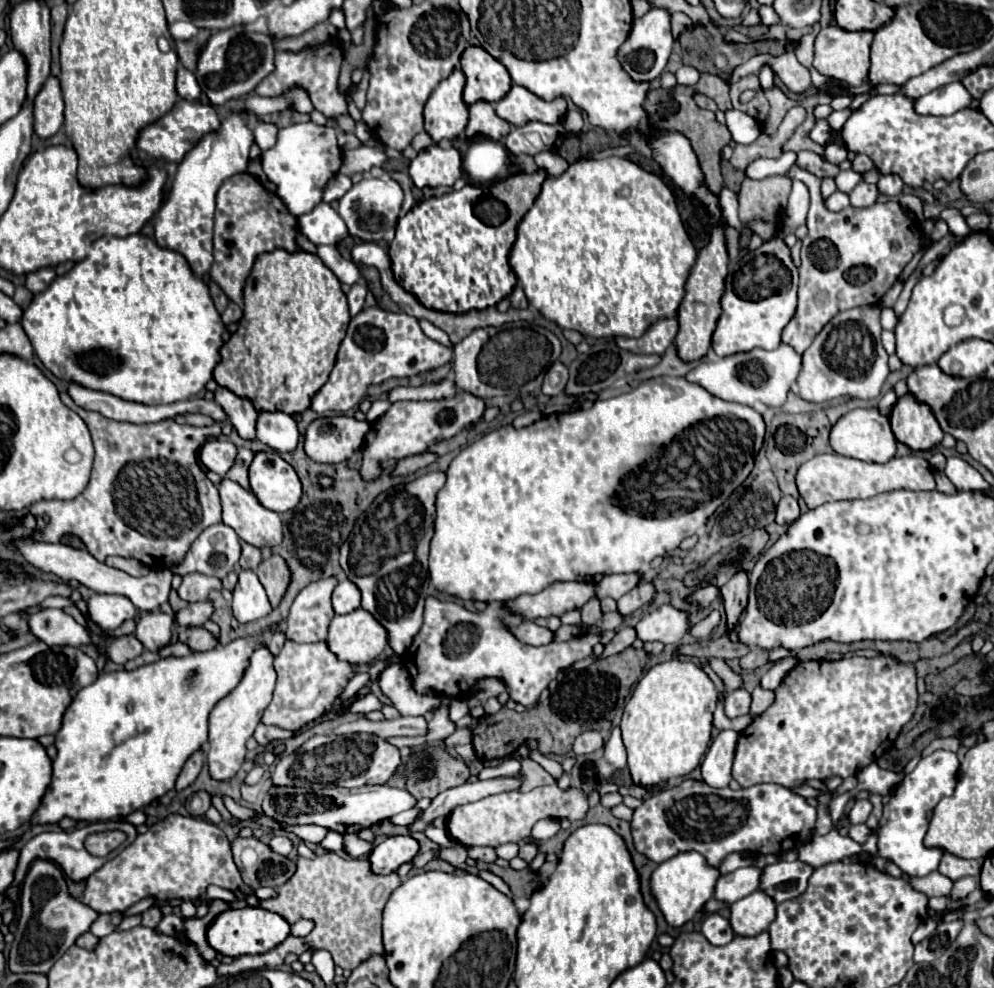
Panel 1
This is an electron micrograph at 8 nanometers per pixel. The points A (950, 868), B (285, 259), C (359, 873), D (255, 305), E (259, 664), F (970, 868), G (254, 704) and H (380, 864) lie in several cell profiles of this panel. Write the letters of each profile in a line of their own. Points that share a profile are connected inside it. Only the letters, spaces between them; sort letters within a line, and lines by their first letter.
A F
B D
C
E G
H

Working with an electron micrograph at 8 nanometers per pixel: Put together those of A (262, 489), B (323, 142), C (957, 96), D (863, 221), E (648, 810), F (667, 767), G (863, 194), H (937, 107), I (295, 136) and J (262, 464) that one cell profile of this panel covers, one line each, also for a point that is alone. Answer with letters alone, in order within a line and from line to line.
A J
B I
C H
D
E
F
G

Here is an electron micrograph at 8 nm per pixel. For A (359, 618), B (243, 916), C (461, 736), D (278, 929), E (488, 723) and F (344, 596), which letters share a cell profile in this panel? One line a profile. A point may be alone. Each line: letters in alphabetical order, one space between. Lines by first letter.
A
B D
C
E
F

